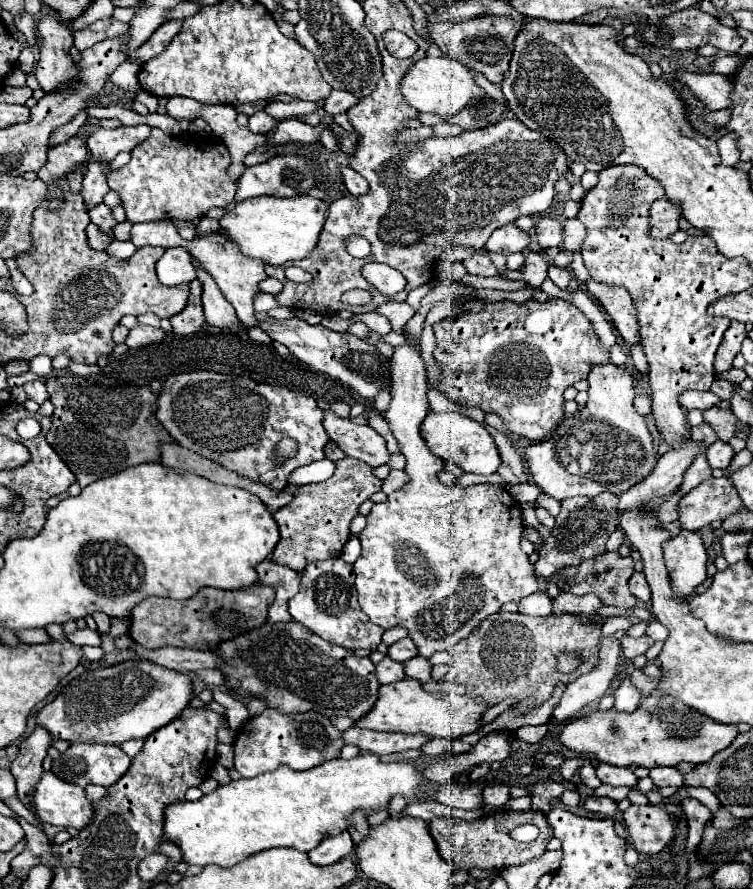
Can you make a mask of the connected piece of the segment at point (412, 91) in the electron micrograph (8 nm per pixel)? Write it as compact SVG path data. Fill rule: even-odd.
M423 57L411 65L411 69L405 73L399 91L403 93L403 99L417 109L419 113L435 113L441 117L449 117L465 107L469 107L475 99L483 97L485 91L473 81L473 75L469 69L465 69L459 61L449 57Z

